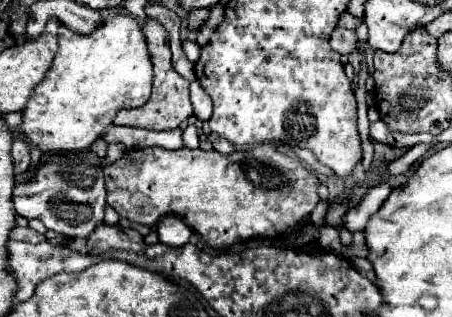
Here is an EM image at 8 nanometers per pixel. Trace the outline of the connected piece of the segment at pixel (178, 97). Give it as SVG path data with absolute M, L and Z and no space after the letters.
M150 17L146 19L146 23L144 23L142 29L144 29L144 37L146 37L148 51L150 51L153 63L152 97L142 107L120 111L116 115L116 119L114 119L114 125L142 127L142 129L152 129L152 131L176 129L182 121L186 121L192 115L190 83L184 77L180 77L174 71L174 67L172 67L172 53L170 53L170 47L168 47L168 31L156 19L150 19Z

